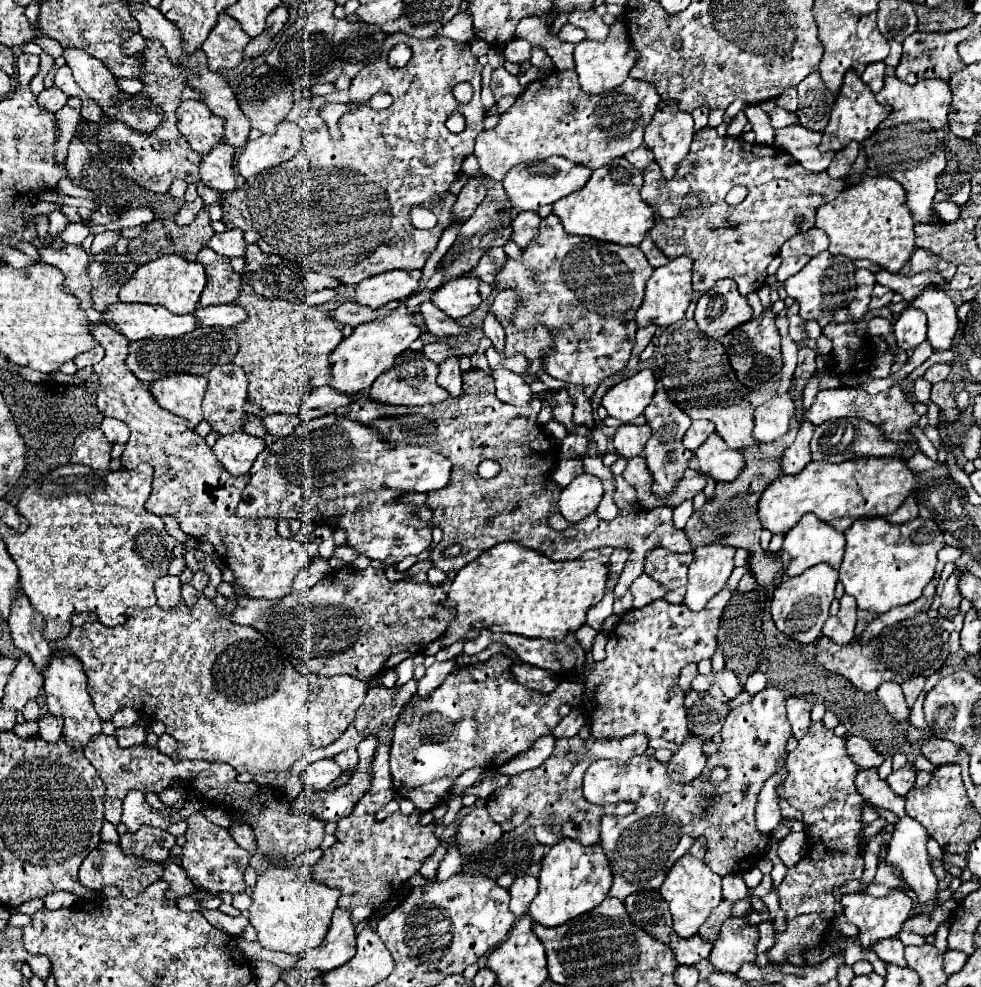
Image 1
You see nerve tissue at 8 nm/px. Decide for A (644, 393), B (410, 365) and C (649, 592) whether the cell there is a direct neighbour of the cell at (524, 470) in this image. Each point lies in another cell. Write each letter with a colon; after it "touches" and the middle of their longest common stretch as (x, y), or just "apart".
A: apart
B: touches (404, 405)
C: touches (630, 590)

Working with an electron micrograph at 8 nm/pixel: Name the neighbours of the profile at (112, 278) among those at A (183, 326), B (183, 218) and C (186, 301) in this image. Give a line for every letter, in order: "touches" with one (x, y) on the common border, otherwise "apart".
A: touches (110, 306)
B: apart
C: touches (125, 283)

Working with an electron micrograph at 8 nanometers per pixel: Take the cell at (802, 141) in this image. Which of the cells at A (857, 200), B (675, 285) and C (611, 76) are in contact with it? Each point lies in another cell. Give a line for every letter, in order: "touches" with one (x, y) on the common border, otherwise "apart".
A: apart
B: apart
C: apart

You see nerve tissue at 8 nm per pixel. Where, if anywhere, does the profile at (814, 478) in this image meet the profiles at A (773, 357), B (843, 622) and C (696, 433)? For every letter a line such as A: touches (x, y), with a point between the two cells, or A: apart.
A: apart
B: apart
C: apart

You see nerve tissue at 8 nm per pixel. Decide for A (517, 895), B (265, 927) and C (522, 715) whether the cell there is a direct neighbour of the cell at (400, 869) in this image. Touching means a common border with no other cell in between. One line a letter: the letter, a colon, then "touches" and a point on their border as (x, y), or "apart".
A: apart
B: touches (325, 886)
C: touches (389, 770)

